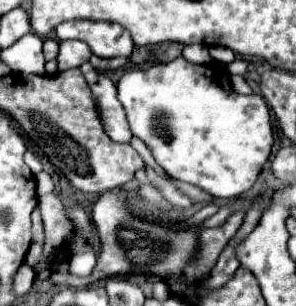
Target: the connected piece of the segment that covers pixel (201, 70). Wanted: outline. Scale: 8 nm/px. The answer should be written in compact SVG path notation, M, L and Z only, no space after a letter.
M177 57L169 63L155 63L149 69L127 69L117 83L117 99L125 109L131 133L147 145L165 173L197 185L219 199L237 199L247 191L267 163L275 143L265 99L261 95L235 93L225 67L215 63L197 65L185 57Z

